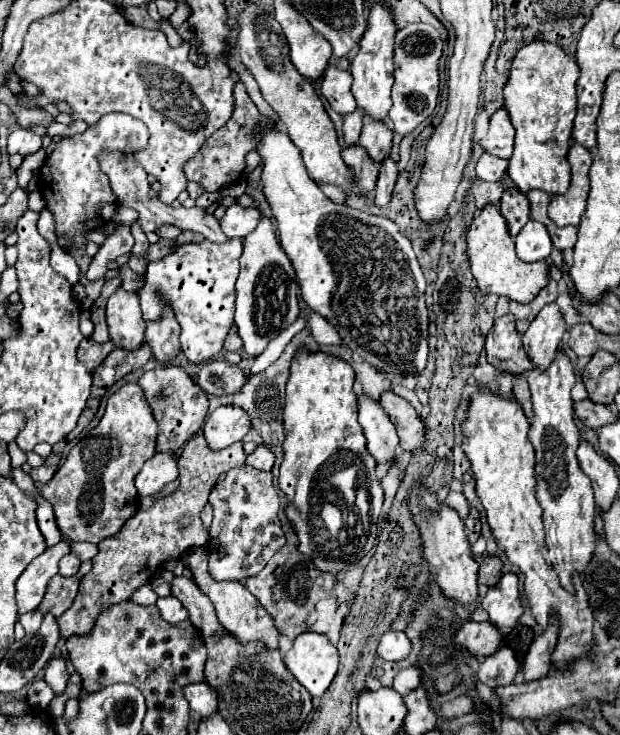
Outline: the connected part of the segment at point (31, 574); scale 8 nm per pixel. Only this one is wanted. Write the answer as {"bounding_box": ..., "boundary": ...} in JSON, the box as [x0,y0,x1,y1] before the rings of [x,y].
{"bounding_box":[16,539,70,615],"boundary":[[[62,539],[58,545],[48,547],[40,557],[36,557],[18,577],[16,601],[20,615],[34,611],[42,603],[48,581],[58,573],[58,561],[68,553],[70,553],[70,541]]]}

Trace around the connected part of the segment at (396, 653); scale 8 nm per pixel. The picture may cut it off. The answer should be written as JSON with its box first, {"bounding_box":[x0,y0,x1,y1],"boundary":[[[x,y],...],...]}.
{"bounding_box":[378,631,412,661],"boundary":[[[386,631],[378,643],[378,655],[386,661],[400,661],[406,659],[410,653],[412,645],[408,641],[408,637],[404,635],[404,631]]]}

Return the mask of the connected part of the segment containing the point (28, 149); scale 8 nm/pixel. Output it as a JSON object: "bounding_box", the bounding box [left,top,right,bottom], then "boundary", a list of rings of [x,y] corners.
{"bounding_box":[8,129,42,155],"boundary":[[[16,129],[8,137],[8,153],[20,153],[20,155],[32,155],[42,147],[42,137],[34,133],[32,129]]]}

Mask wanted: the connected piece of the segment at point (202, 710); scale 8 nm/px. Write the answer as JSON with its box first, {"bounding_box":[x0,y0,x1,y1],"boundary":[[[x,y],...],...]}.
{"bounding_box":[184,683,218,717],"boundary":[[[192,683],[184,687],[184,697],[192,711],[200,713],[202,717],[210,717],[218,711],[218,695],[208,683]]]}

